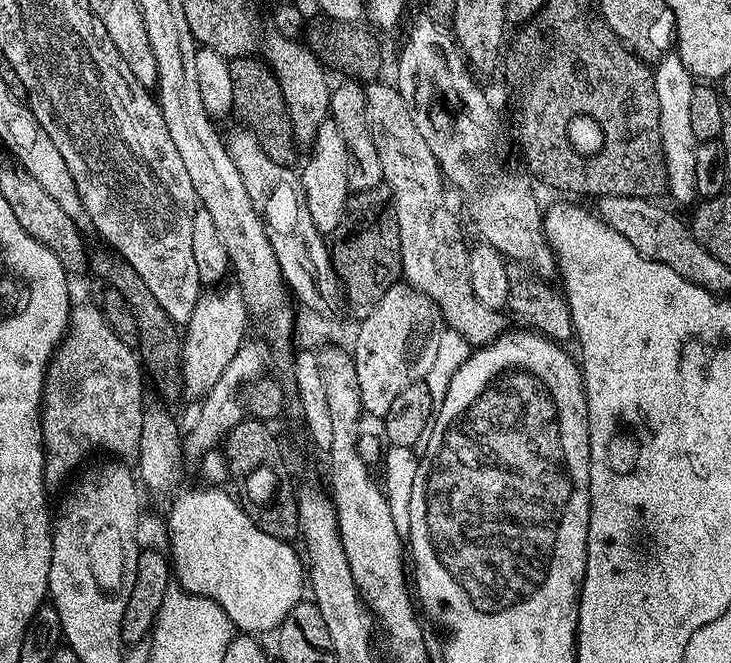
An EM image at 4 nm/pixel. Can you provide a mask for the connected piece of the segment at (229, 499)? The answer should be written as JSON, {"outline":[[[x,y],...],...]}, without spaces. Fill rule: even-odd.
{"outline":[[[204,486],[208,488],[188,488],[185,492],[180,492],[176,496],[176,501],[172,504],[172,509],[168,512],[168,536],[172,539],[172,552],[170,551],[170,568],[174,573],[174,580],[179,587],[183,588],[192,596],[205,596],[213,600],[218,606],[224,608],[224,613],[232,619],[233,629],[244,634],[261,634],[260,632],[275,633],[279,629],[280,623],[290,614],[290,610],[295,604],[300,603],[306,592],[306,564],[305,561],[292,549],[293,545],[287,540],[279,540],[266,530],[262,530],[258,525],[245,514],[240,507],[237,497],[231,491],[223,492],[220,486]]]}

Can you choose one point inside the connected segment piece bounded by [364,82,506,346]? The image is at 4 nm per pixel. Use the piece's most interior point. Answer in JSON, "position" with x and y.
{"position":[434,254]}

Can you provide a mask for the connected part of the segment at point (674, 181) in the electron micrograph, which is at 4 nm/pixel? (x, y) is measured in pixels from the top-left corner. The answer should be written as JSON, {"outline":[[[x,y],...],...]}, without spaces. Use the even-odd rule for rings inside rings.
{"outline":[[[675,54],[663,56],[660,63],[655,65],[652,77],[654,90],[658,90],[658,126],[668,179],[666,192],[678,203],[691,205],[697,199],[694,186],[694,158],[698,141],[694,138],[694,130],[690,127],[690,98],[694,98],[697,85],[693,76],[686,70],[682,58]]]}

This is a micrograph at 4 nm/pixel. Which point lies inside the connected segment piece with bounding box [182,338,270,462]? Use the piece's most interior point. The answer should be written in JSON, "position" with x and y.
{"position":[224,408]}

